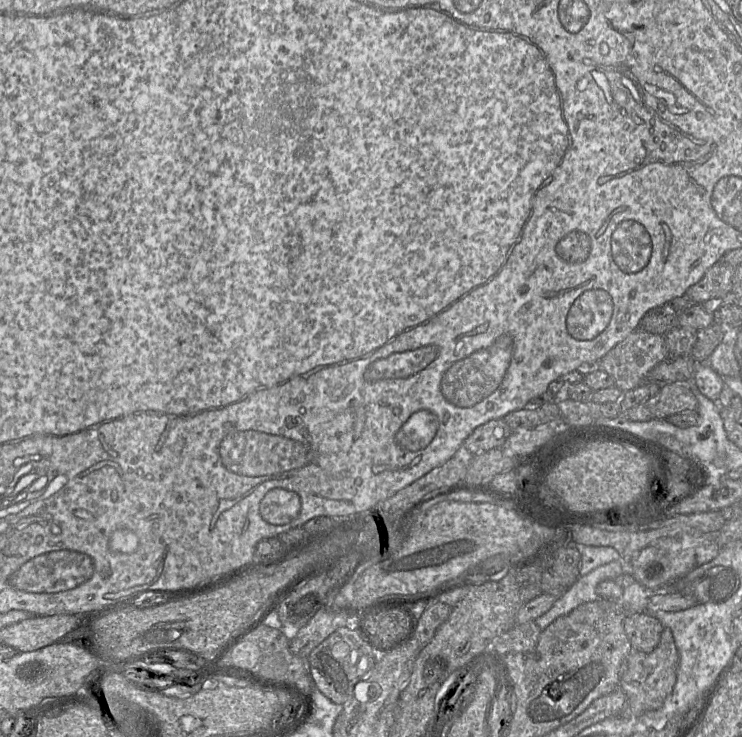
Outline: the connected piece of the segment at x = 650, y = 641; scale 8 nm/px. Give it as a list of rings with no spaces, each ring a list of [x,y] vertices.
[[[649,612],[628,613],[623,626],[632,647],[644,653],[657,647],[663,631],[661,622]]]

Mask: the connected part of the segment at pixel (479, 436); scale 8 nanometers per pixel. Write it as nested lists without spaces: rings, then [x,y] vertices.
[[[493,419],[475,428],[463,444],[474,455],[504,446],[511,432],[504,419]]]

